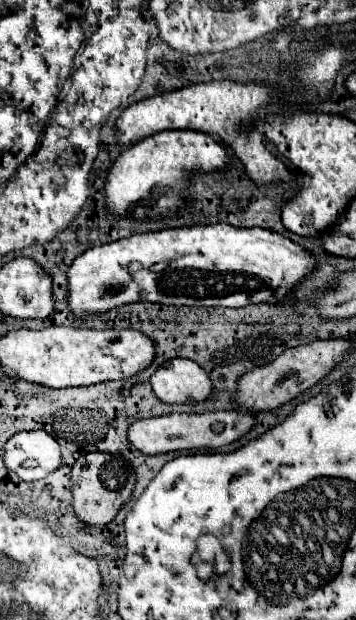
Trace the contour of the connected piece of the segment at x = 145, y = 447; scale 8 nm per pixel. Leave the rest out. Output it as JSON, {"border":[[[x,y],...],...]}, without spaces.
{"border":[[[218,410],[204,414],[168,414],[158,418],[136,420],[128,428],[130,444],[142,454],[164,454],[176,450],[194,450],[194,448],[220,448],[238,440],[246,430],[254,426],[254,416],[240,410]]]}

